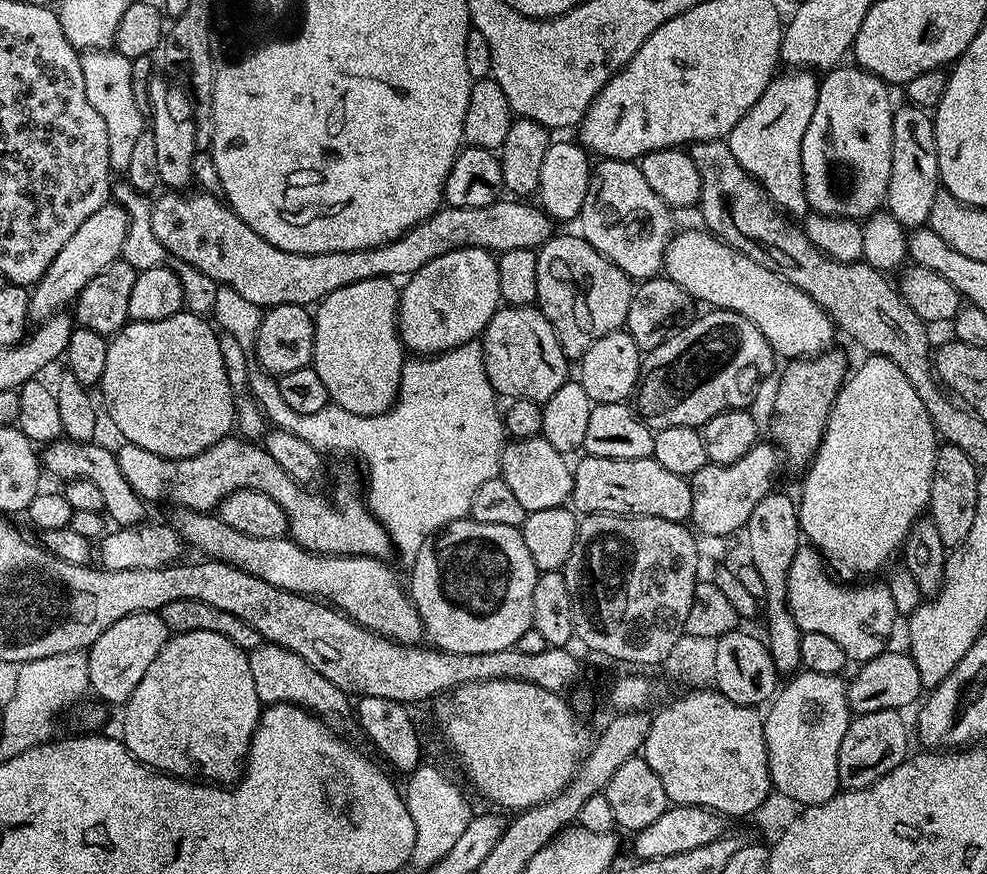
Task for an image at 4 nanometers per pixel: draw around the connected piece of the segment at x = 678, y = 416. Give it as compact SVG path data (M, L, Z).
M725 308L708 310L705 313L705 316L697 315L681 332L675 332L669 340L662 342L662 346L658 346L653 352L649 352L643 357L640 365L640 379L634 393L634 407L637 416L653 430L669 428L670 426L686 426L687 428L699 429L706 422L710 422L710 418L728 411L729 408L747 409L749 407L748 403L752 400L752 395L756 392L756 387L772 372L774 353L770 342L766 342L762 330L758 330L758 326L754 326L754 322L750 322L750 318L742 318L740 312L727 312Z

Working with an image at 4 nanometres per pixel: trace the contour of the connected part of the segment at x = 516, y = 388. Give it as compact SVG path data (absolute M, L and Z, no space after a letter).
M539 307L497 308L490 322L484 327L482 343L486 374L492 388L501 397L543 402L569 379L569 357L565 356L554 334L554 326L540 313Z

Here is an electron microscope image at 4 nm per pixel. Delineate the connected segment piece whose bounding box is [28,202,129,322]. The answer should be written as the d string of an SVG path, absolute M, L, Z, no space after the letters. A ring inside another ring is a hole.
M115 202L103 204L101 208L94 210L94 214L90 214L90 218L86 218L86 222L82 222L82 226L74 230L70 242L66 242L66 246L58 250L58 258L50 262L46 274L42 274L42 278L31 289L28 298L29 321L41 322L56 313L63 313L79 296L86 282L90 282L90 278L102 274L102 270L106 270L110 262L121 259L128 224L127 210Z

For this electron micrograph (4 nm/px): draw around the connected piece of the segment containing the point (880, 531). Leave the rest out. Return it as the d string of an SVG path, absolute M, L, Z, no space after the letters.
M868 354L863 358L865 360L857 368L855 365L836 395L824 437L812 463L803 473L804 485L798 495L803 539L844 582L875 577L872 575L882 571L891 562L892 555L903 549L910 526L925 515L930 502L938 447L938 433L932 424L932 416L926 406L922 406L922 398L918 398L906 374L885 356Z

